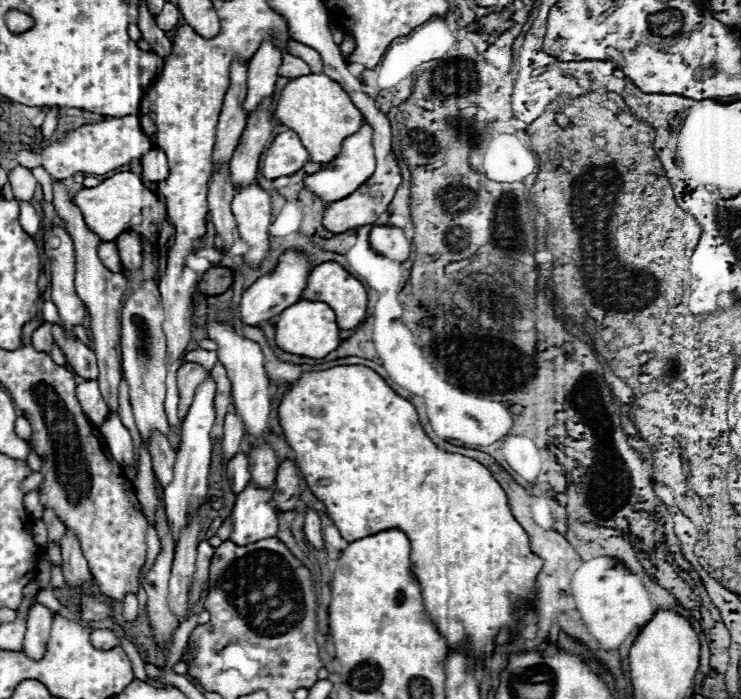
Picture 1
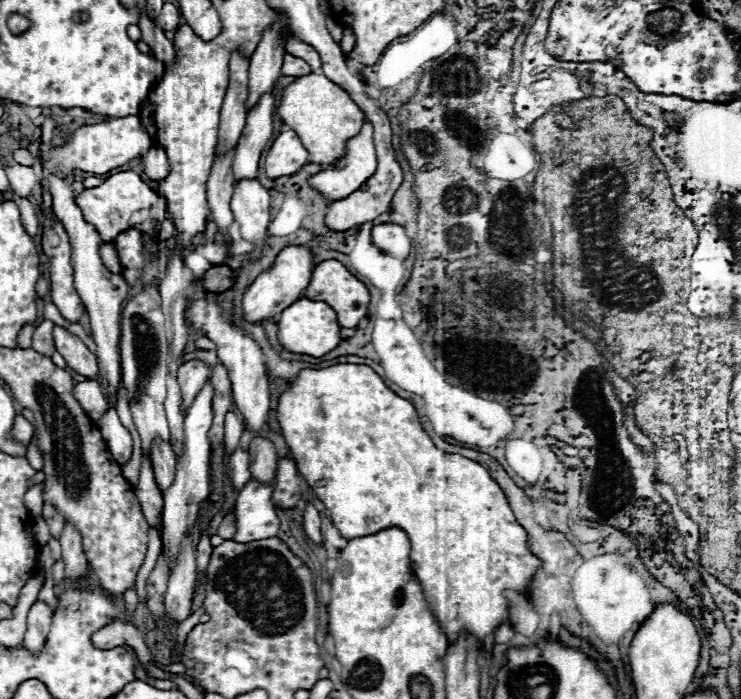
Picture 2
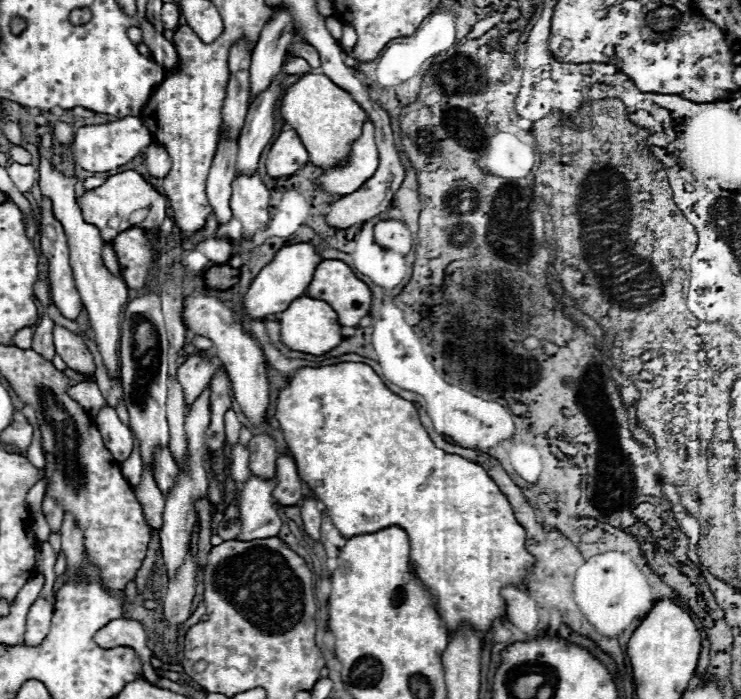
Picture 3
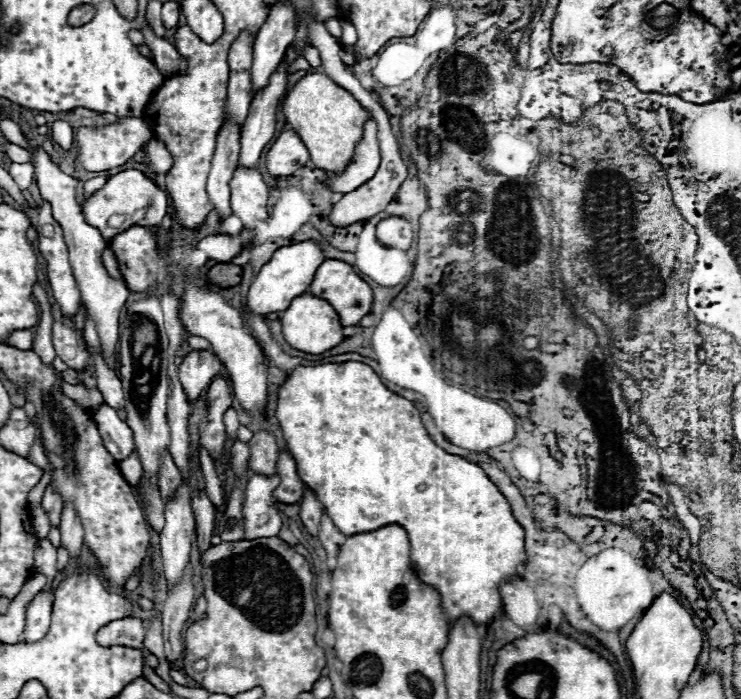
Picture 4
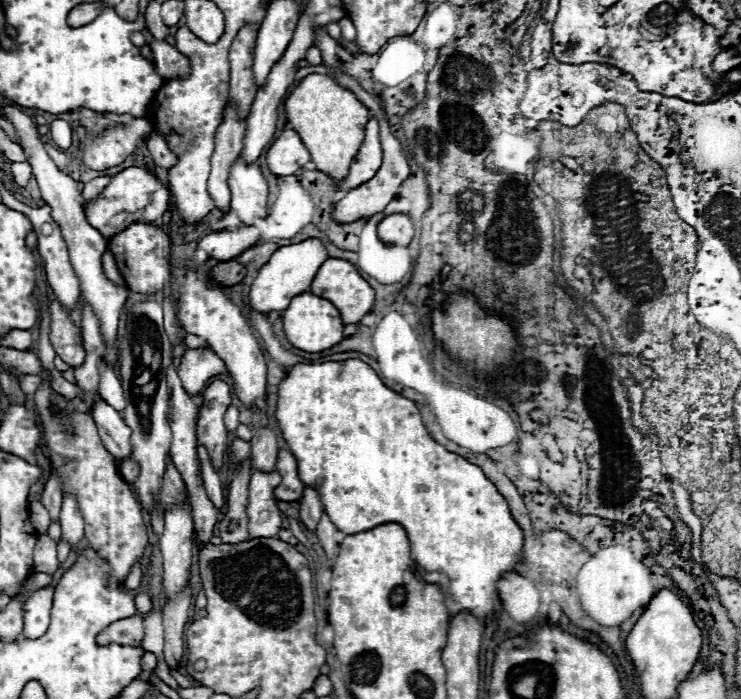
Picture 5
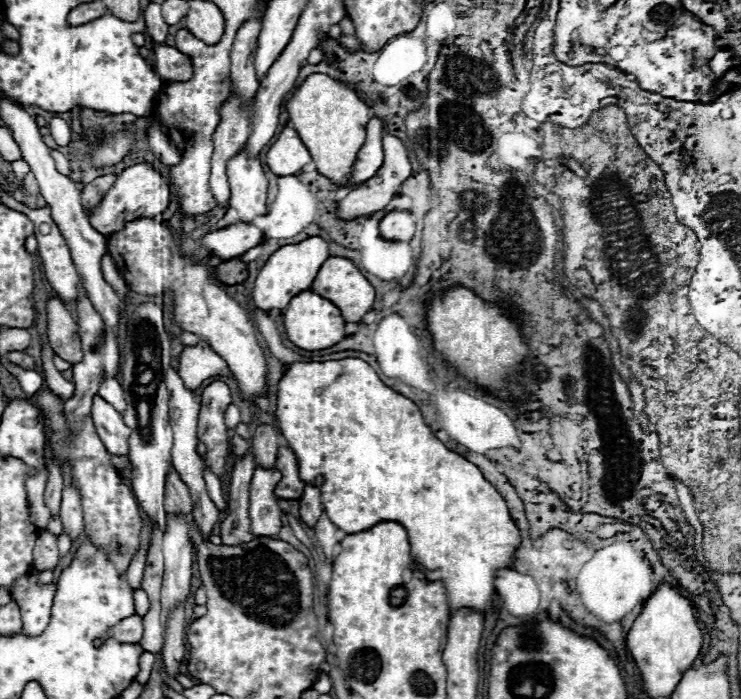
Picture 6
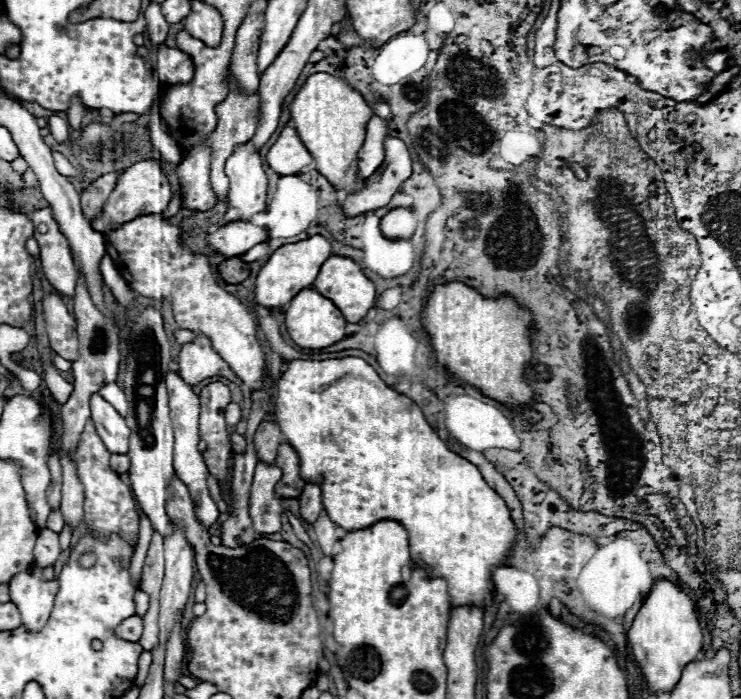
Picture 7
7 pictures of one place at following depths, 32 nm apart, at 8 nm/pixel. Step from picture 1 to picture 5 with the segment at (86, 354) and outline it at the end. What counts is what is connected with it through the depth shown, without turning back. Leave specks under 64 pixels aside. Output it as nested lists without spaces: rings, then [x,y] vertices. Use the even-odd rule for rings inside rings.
[[[50,302],[50,342],[56,354],[72,368],[84,364],[84,344],[80,338],[80,330],[70,320],[70,314],[58,302]]]

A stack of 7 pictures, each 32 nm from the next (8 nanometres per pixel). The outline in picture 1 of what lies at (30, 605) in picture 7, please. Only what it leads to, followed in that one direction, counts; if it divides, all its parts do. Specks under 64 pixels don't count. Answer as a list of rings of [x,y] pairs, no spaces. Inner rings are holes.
[[[34,604],[30,608],[30,618],[28,618],[28,632],[24,638],[24,652],[28,658],[44,658],[48,638],[50,638],[50,624],[52,624],[52,612],[44,608],[42,604]]]

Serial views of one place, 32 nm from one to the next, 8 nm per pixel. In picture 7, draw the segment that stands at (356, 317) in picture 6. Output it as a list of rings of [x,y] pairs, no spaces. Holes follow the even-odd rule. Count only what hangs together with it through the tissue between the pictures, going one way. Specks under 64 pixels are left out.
[[[330,256],[322,264],[320,274],[314,280],[312,288],[316,292],[320,292],[324,298],[332,300],[340,308],[340,312],[344,314],[346,322],[360,322],[366,316],[366,312],[374,306],[374,300],[376,300],[374,284],[364,276],[364,272],[360,270],[360,266],[354,260],[344,258],[344,256]]]

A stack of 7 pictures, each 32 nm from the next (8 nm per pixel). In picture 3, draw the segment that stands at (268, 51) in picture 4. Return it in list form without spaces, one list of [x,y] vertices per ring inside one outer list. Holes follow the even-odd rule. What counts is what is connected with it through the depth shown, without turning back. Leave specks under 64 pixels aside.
[[[274,8],[272,20],[264,26],[260,40],[252,52],[250,64],[250,102],[270,88],[272,80],[280,74],[286,48],[294,40],[292,16],[284,8]]]

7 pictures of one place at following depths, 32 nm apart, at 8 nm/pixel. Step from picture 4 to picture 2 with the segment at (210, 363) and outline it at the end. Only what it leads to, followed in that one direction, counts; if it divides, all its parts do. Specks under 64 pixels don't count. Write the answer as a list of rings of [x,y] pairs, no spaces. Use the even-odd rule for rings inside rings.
[[[200,360],[184,362],[178,368],[178,386],[182,390],[182,410],[188,410],[194,402],[198,390],[204,386],[204,382],[210,378],[212,368],[204,366]]]

